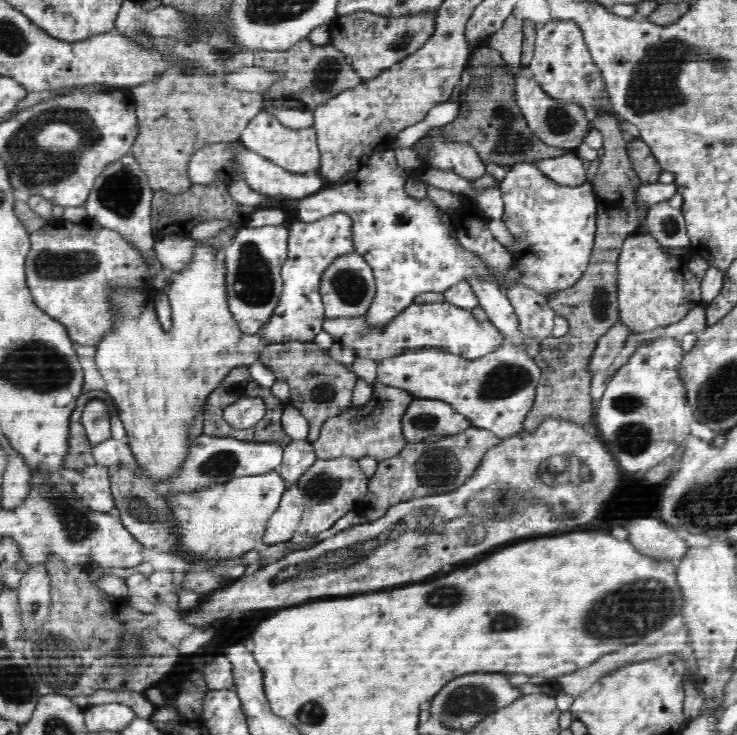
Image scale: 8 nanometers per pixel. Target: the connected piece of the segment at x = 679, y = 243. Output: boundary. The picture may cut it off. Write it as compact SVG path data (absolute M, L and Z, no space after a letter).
M666 200L654 204L647 212L646 232L662 247L686 248L691 244L681 209L673 208Z

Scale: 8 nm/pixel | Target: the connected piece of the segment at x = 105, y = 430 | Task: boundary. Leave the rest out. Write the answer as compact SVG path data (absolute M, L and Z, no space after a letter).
M89 400L81 412L80 422L86 429L91 447L112 438L111 417L103 400Z

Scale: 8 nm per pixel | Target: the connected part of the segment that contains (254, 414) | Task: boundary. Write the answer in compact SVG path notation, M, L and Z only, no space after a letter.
M259 398L237 400L223 410L222 421L228 429L252 428L265 415L265 404Z

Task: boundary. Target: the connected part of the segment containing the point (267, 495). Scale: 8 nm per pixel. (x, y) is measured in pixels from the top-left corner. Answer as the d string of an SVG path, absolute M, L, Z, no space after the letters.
M275 469L260 475L241 476L219 486L202 487L190 494L162 494L181 531L182 544L177 548L178 556L193 553L208 556L209 560L226 560L227 557L250 552L262 540L268 519L279 507L287 487Z

